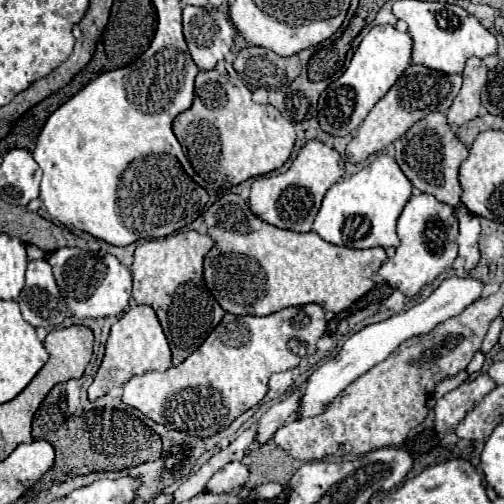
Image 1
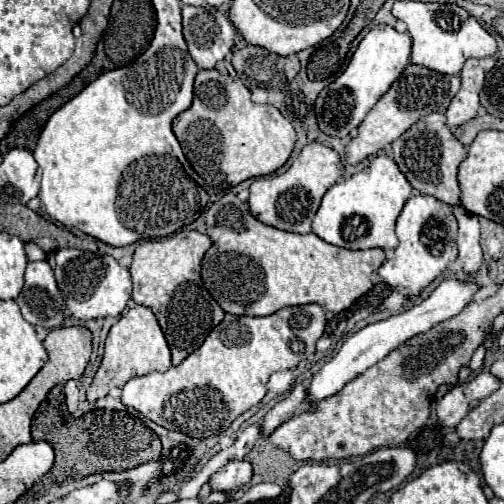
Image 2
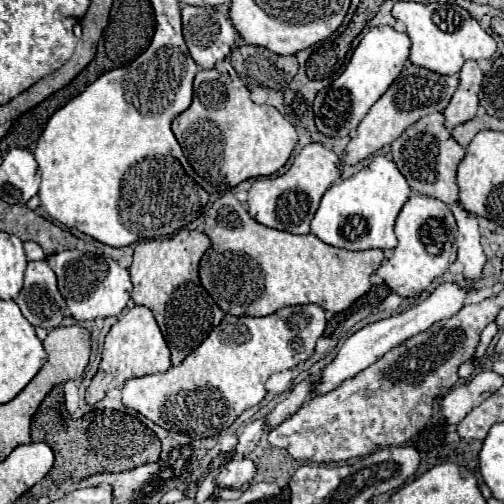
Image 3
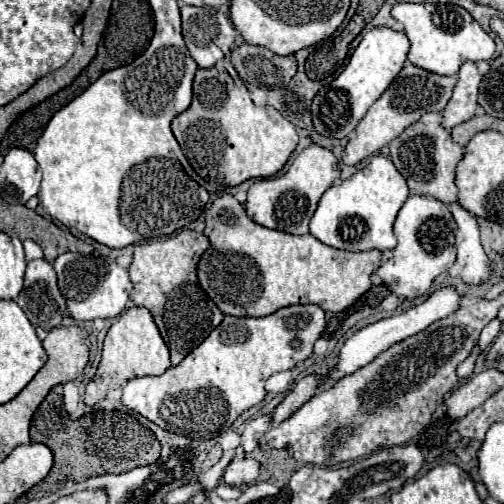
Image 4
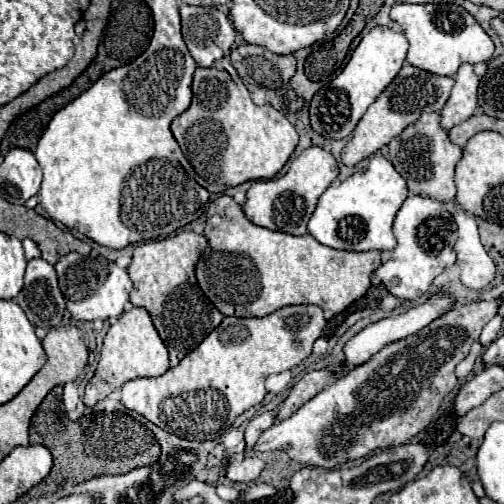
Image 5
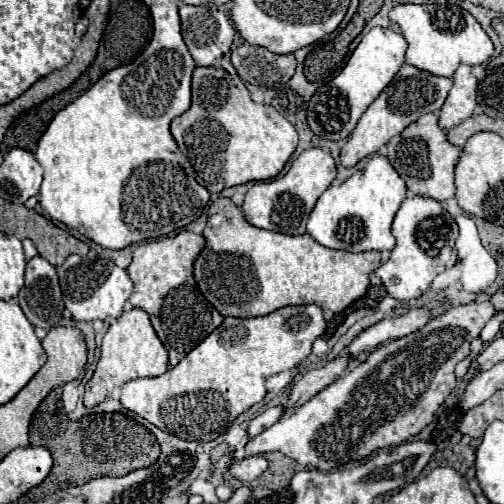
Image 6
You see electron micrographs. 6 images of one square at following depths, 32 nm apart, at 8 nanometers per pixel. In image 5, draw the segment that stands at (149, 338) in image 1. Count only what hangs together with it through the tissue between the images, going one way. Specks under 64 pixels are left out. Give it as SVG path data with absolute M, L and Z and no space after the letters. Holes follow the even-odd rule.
M132 308L132 310L124 312L108 328L108 332L104 336L98 368L96 368L92 380L86 384L84 404L92 408L96 402L104 400L112 390L120 388L128 380L142 378L142 376L162 376L168 368L170 368L168 350L166 350L164 342L160 340L148 312L144 308Z

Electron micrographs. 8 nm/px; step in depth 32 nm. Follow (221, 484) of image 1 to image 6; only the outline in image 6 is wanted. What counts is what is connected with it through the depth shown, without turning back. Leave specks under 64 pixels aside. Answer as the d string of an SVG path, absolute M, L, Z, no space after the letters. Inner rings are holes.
M248 456L242 462L234 462L230 466L230 474L234 478L238 478L244 484L250 484L252 480L256 480L264 470L268 468L268 460L262 456Z

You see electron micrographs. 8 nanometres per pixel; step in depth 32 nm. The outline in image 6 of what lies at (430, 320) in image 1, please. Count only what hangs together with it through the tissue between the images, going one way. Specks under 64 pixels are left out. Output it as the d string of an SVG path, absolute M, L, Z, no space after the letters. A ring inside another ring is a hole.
M414 308L414 310L410 310L408 314L404 314L400 318L382 320L382 322L370 326L368 330L364 330L358 338L354 338L354 342L348 348L348 354L352 358L364 358L364 352L374 350L384 340L400 338L400 336L406 336L406 334L422 328L430 318L432 316L426 308Z

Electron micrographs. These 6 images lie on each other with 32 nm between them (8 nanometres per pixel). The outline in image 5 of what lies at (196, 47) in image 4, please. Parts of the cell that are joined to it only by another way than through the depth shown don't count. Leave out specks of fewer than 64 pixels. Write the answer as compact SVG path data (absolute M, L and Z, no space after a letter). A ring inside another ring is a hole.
M180 4L182 36L198 66L212 66L234 44L236 30L230 18L216 6Z

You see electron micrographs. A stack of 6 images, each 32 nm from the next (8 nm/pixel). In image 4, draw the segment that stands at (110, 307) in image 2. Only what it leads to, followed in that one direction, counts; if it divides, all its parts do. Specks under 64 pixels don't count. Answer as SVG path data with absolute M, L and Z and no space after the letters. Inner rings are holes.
M66 252L52 262L58 274L58 286L66 298L66 306L74 320L96 320L118 316L132 292L132 282L128 270L120 268L114 260L102 256L84 256L80 252Z

